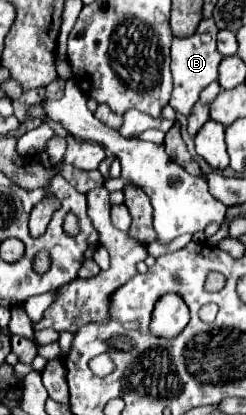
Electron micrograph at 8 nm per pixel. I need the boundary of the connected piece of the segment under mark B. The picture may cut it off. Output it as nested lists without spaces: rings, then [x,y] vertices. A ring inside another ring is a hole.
[[[203,19],[197,27],[197,31],[191,35],[191,37],[185,37],[185,39],[173,39],[173,45],[171,45],[171,75],[173,75],[173,95],[171,95],[171,101],[169,105],[183,113],[183,115],[189,115],[193,105],[197,103],[199,99],[199,93],[213,81],[217,81],[217,67],[219,67],[219,61],[223,59],[223,55],[217,51],[215,47],[215,35],[217,35],[217,25],[213,19]],[[201,35],[211,35],[209,41],[203,41]]]

